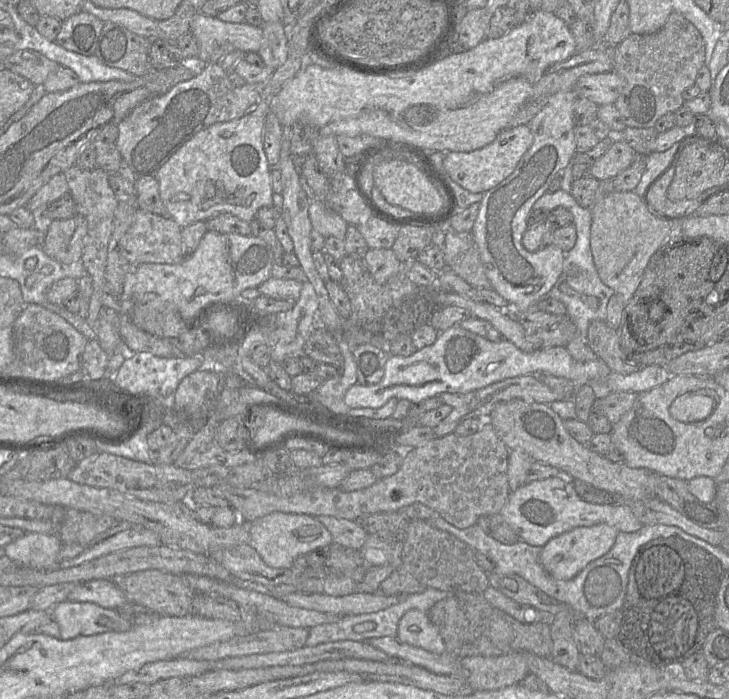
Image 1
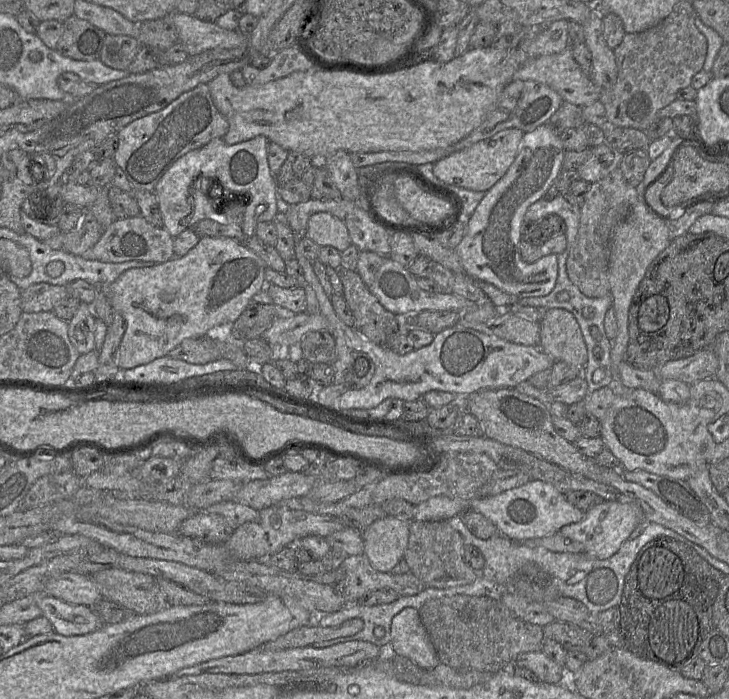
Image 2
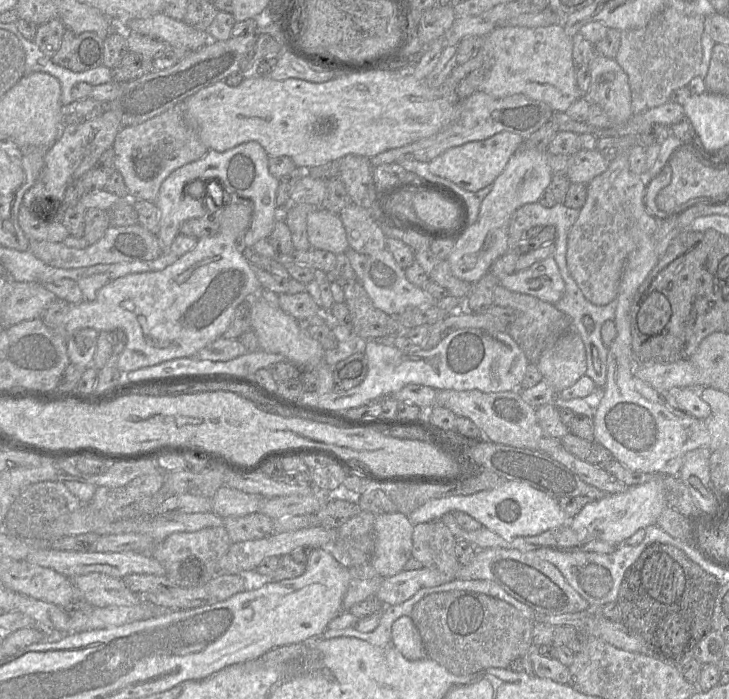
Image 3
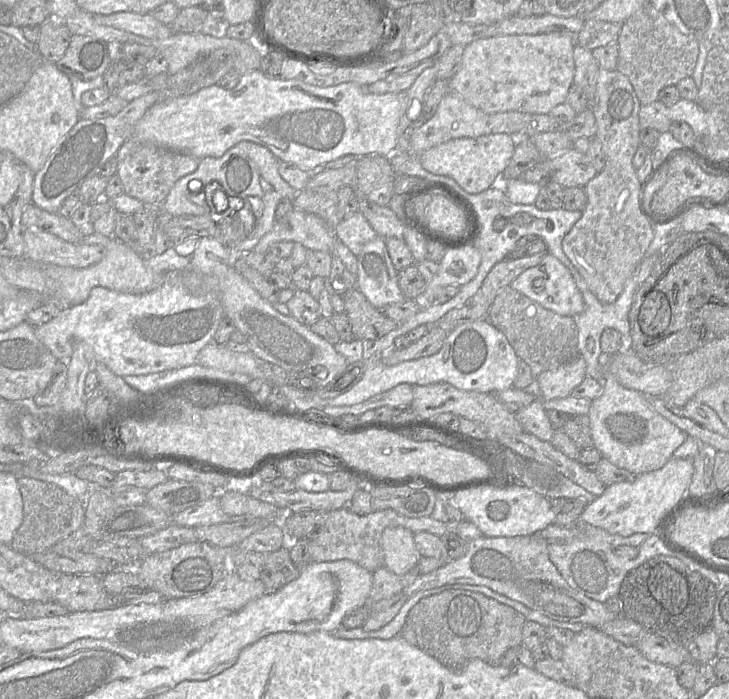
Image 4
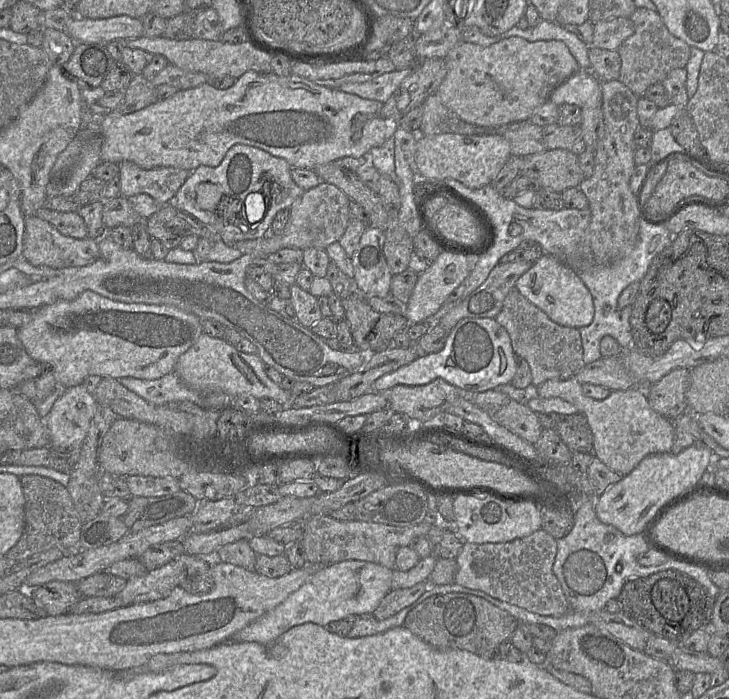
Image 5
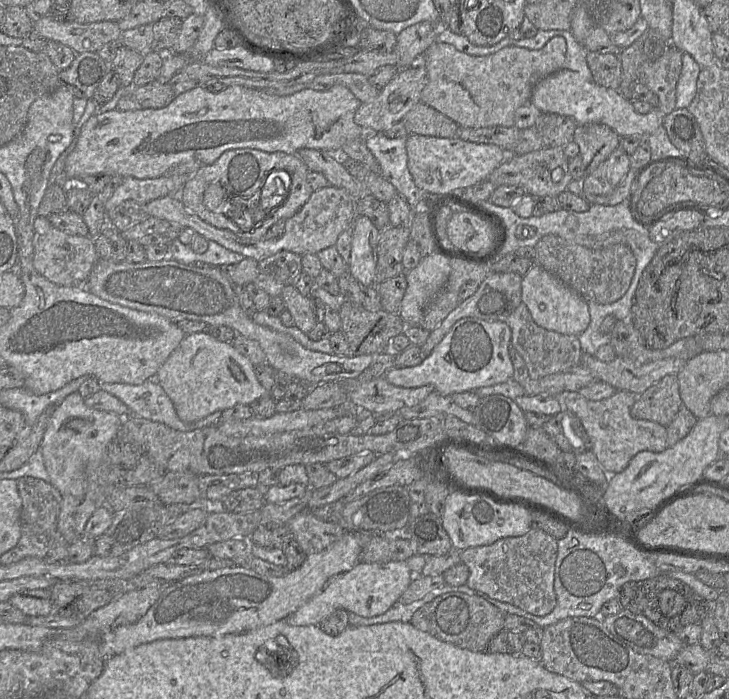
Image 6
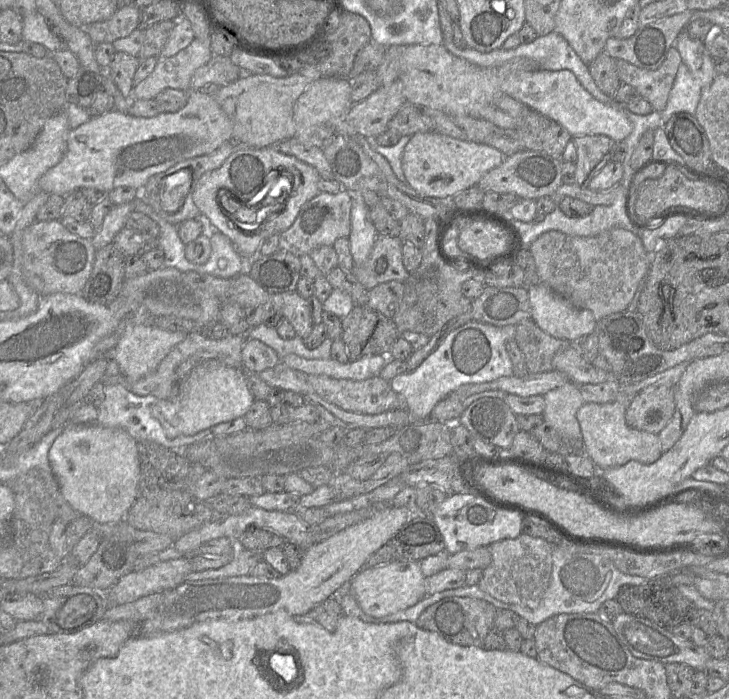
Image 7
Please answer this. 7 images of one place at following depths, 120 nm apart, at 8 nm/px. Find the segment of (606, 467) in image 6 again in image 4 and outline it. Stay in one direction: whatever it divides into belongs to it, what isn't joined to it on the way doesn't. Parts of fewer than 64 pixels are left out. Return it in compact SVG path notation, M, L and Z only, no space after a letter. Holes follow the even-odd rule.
M581 355L556 369L543 371L536 378L541 390L541 400L570 396L585 377L587 377L586 362ZM610 373L603 376L603 392L592 400L588 413L593 446L619 468L640 475L662 468L687 434L657 413L645 394L623 387Z

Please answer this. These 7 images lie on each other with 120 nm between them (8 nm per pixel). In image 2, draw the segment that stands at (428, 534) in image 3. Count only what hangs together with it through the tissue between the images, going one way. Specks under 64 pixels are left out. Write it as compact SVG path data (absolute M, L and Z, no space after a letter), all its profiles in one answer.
M447 520L411 521L403 560L408 564L410 572L424 584L425 588L444 589L463 586L474 582L479 575L465 562L464 546L462 536L449 525Z

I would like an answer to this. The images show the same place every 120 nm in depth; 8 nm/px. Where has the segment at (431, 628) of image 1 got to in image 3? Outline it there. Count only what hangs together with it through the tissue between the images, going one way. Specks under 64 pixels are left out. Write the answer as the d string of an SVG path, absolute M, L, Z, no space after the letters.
M402 616L393 623L392 644L409 661L427 657L420 633L410 616Z

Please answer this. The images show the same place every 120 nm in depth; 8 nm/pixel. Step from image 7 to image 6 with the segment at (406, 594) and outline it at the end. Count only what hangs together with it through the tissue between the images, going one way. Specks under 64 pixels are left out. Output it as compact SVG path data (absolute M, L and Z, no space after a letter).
M359 561L350 571L341 573L325 585L320 593L313 596L285 622L292 626L317 625L338 609L371 618L385 613L400 598L413 579L406 561L363 562Z

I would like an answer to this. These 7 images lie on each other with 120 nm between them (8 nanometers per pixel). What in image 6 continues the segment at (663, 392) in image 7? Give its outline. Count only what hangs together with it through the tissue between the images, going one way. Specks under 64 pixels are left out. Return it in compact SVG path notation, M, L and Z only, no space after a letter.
M667 375L637 397L630 414L667 427L682 405L677 375Z

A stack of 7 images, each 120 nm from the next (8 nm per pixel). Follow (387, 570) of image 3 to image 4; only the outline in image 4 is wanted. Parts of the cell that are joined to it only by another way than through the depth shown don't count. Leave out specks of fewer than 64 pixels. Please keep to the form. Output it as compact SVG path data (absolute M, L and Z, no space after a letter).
M401 526L384 529L381 547L383 567L396 575L404 575L414 569L420 559L414 544L414 533Z

